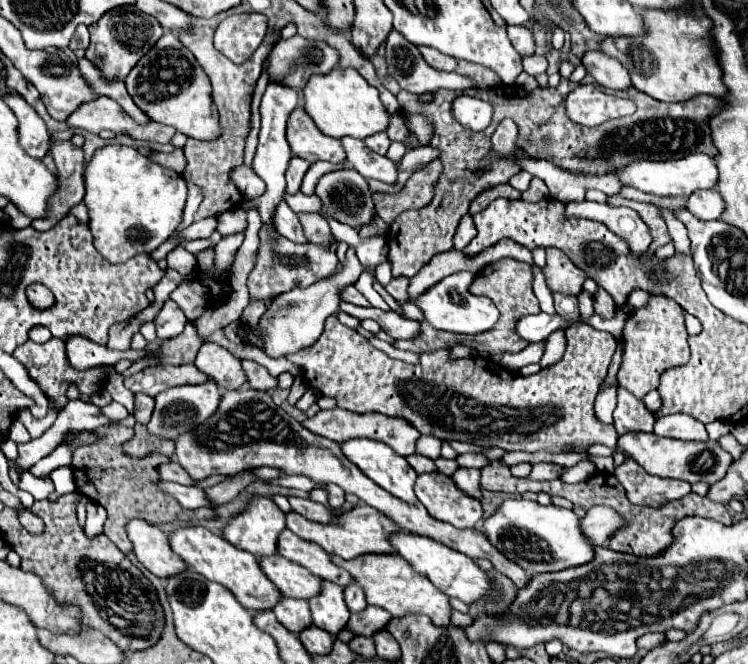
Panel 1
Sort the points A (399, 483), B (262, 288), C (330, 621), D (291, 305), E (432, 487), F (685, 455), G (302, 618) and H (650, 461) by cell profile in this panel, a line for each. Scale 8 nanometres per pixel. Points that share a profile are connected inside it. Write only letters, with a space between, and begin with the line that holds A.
A
B
C
D
E
F H
G

